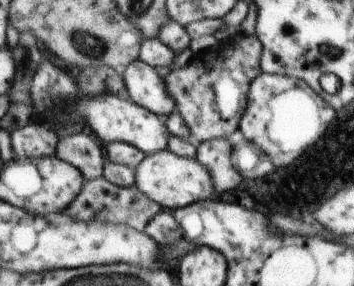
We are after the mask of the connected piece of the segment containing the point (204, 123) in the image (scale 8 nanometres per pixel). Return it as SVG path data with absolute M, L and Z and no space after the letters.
M238 34L234 39L230 47L218 45L218 49L203 50L202 57L192 59L184 69L169 69L177 53L158 38L144 39L142 42L138 59L164 71L168 93L174 98L176 110L188 126L193 145L216 138L226 139L239 129L250 82L263 72L260 63L263 45L258 36Z

